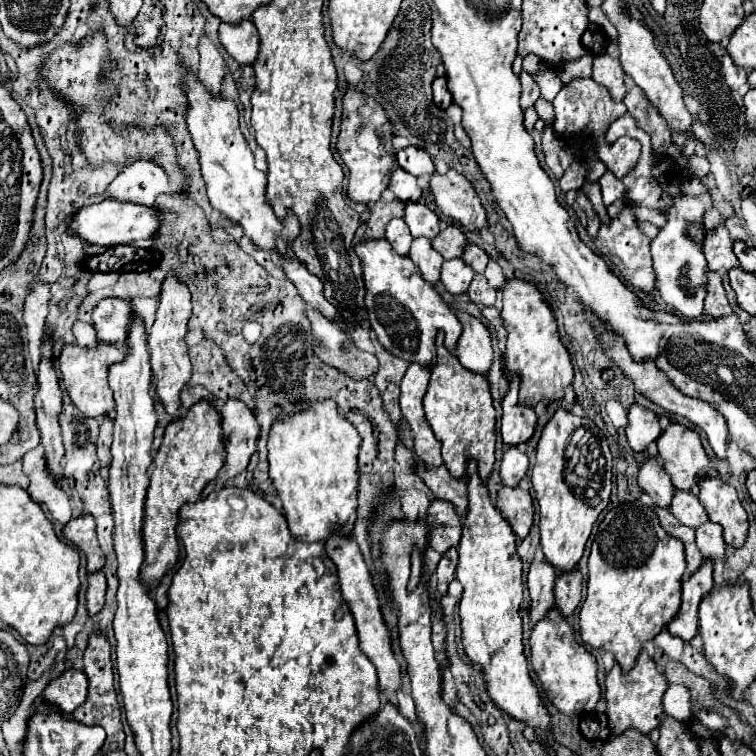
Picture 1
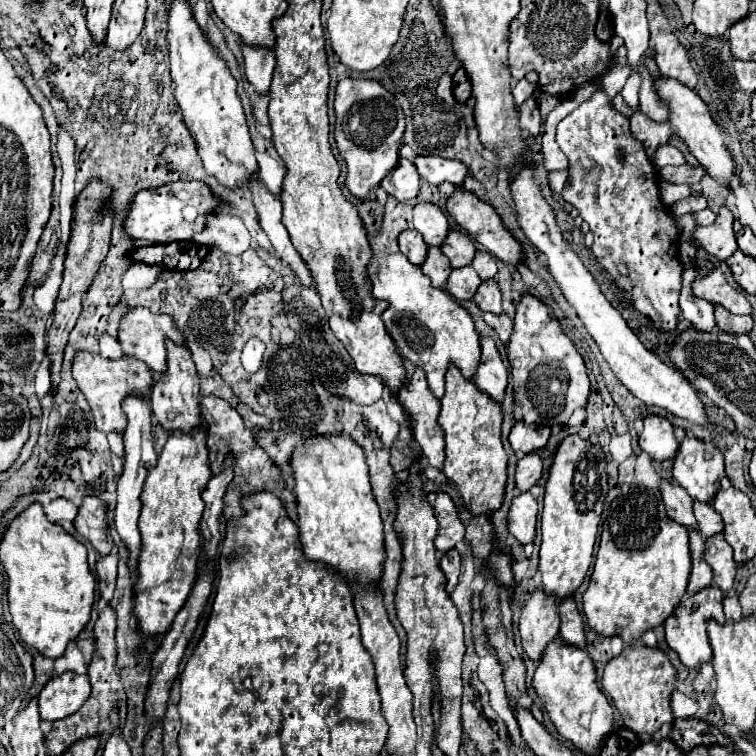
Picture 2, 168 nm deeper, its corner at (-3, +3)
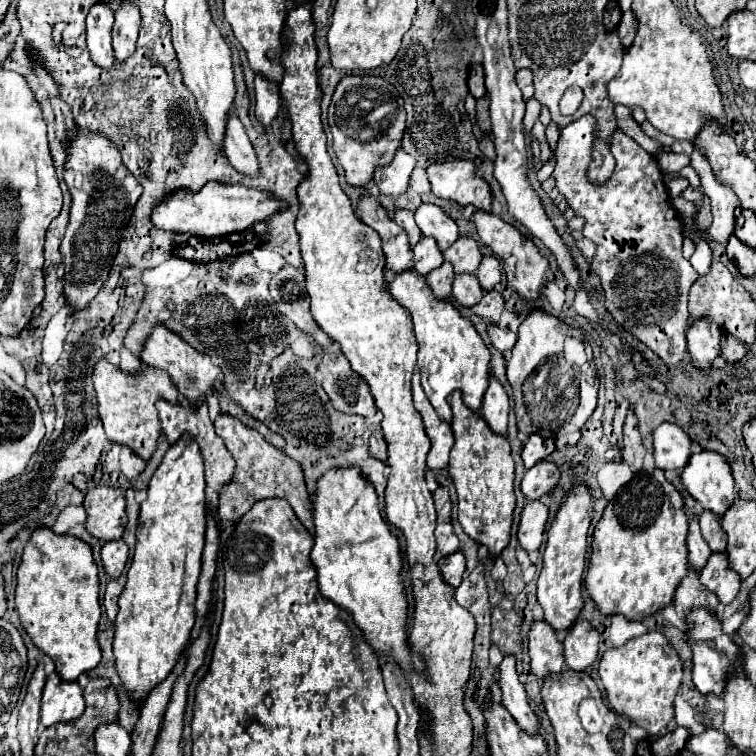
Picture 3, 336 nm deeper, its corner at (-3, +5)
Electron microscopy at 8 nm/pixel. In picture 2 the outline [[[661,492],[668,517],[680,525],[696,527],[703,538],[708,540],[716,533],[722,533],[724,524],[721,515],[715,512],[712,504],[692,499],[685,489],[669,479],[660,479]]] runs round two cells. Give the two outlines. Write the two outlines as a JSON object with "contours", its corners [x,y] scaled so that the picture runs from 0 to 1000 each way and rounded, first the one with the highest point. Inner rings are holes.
{"contours":[[[[873,634],[870,642],[870,649],[874,651],[884,684],[899,694],[909,696],[909,698],[922,698],[915,672],[918,660],[911,652],[906,651],[906,647],[897,639],[885,636],[885,634]]],[[[917,661],[915,672],[923,702],[926,702],[934,716],[944,706],[955,705],[958,698],[956,688],[954,681],[946,677],[942,667]]]]}

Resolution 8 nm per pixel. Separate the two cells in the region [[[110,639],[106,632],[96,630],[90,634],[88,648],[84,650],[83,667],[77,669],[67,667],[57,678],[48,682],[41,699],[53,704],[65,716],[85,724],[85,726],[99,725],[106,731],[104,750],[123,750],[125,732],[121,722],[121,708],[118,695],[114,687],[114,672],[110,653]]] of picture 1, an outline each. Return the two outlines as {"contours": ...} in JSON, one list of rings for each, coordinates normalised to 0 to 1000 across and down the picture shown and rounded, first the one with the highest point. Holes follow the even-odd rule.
{"contours":[[[[127,833],[119,839],[116,857],[111,860],[108,888],[114,892],[118,902],[116,919],[110,931],[103,934],[98,942],[94,942],[91,950],[112,958],[112,960],[131,959],[140,967],[138,992],[151,993],[163,992],[165,980],[165,968],[160,955],[160,937],[156,931],[156,919],[151,909],[151,889],[146,864],[146,845],[140,836]]],[[[89,882],[79,894],[63,902],[53,923],[91,948],[94,942],[112,929],[116,910],[118,902],[111,888]]]]}

